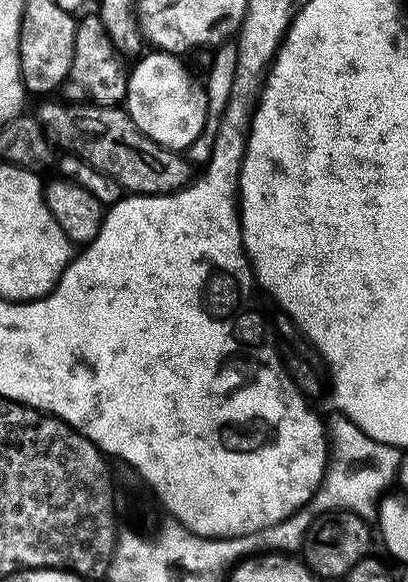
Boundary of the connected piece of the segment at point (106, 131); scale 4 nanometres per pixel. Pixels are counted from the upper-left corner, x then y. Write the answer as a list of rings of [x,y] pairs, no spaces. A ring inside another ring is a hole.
[[[45,103],[35,112],[36,118],[45,128],[46,136],[51,137],[65,151],[78,155],[85,163],[90,163],[101,175],[114,179],[126,192],[134,195],[165,195],[169,191],[178,191],[180,187],[190,182],[189,163],[178,152],[167,147],[160,147],[155,141],[148,139],[131,121],[129,112],[124,106],[100,107],[94,103]]]

